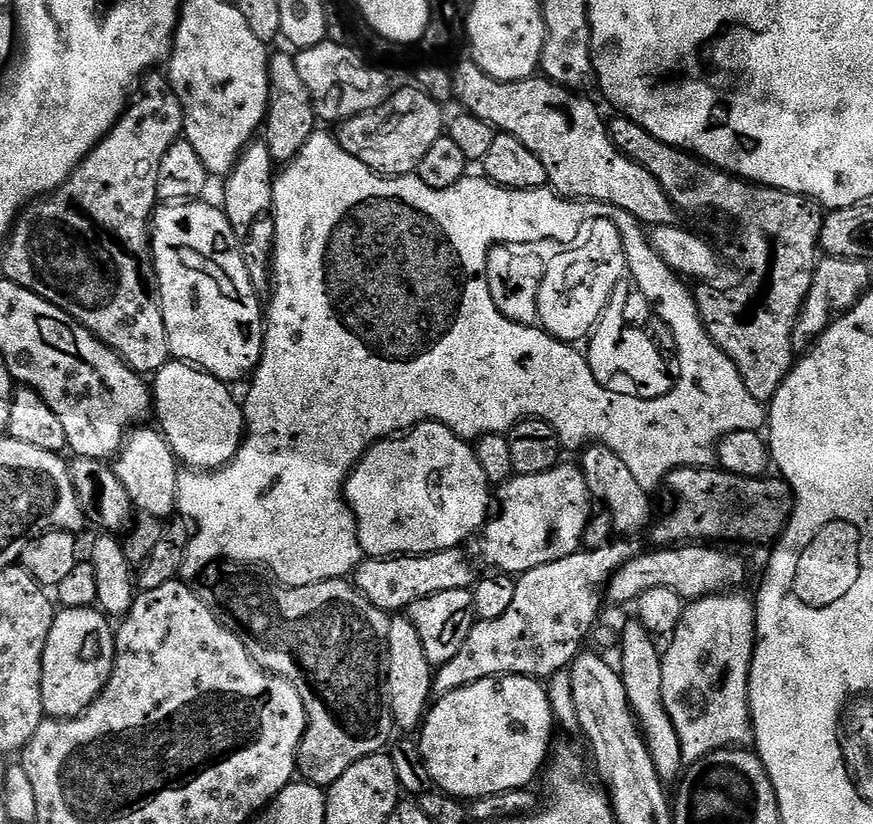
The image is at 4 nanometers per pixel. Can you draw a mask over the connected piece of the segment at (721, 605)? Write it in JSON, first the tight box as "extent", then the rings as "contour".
{"extent":[662,594,756,765],"contour":[[[744,594],[704,596],[691,601],[678,622],[672,645],[662,652],[662,702],[674,730],[678,730],[678,742],[682,742],[682,758],[685,765],[706,758],[706,754],[723,748],[742,748],[754,740],[752,715],[748,701],[748,675],[752,665],[752,651],[756,645],[756,605]]]}

